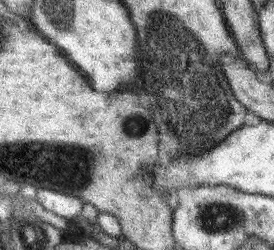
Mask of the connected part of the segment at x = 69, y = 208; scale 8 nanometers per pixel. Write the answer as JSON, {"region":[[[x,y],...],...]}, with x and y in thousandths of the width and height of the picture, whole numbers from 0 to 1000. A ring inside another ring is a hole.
{"region":[[[131,756],[131,804],[168,844],[182,844],[226,876],[248,876],[248,884],[285,876],[299,820],[307,820],[307,804],[292,804],[285,788],[248,780],[248,772],[212,772],[190,756]]]}

